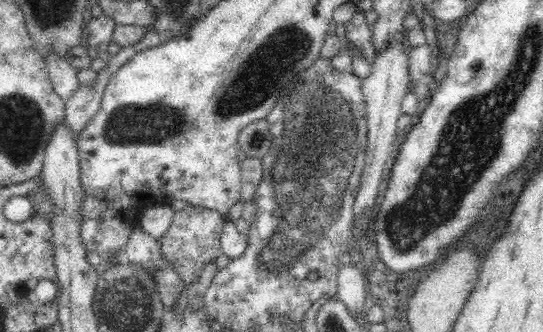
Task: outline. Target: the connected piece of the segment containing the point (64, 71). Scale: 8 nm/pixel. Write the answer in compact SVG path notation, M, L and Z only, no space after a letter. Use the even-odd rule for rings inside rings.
M51 52L45 60L54 92L64 101L68 100L80 86L76 76L77 70L65 57L57 56L55 52Z

